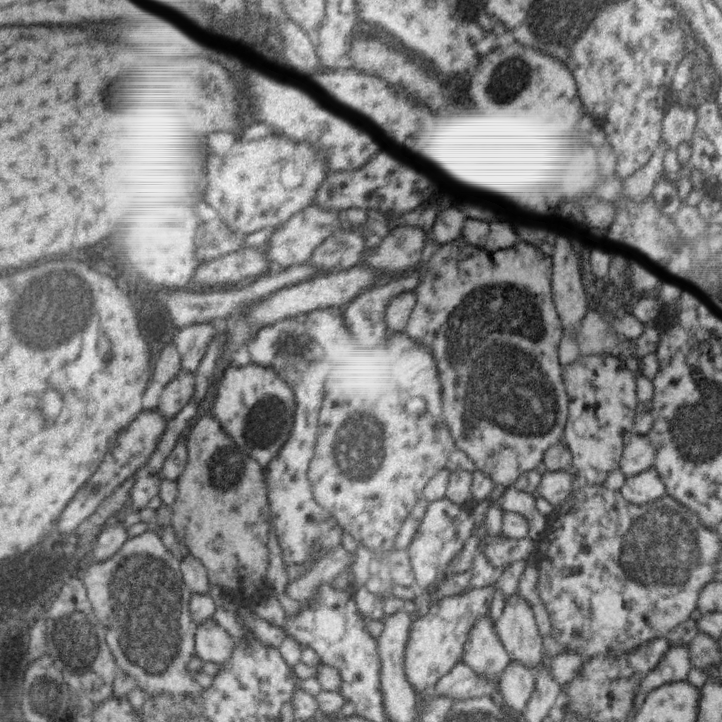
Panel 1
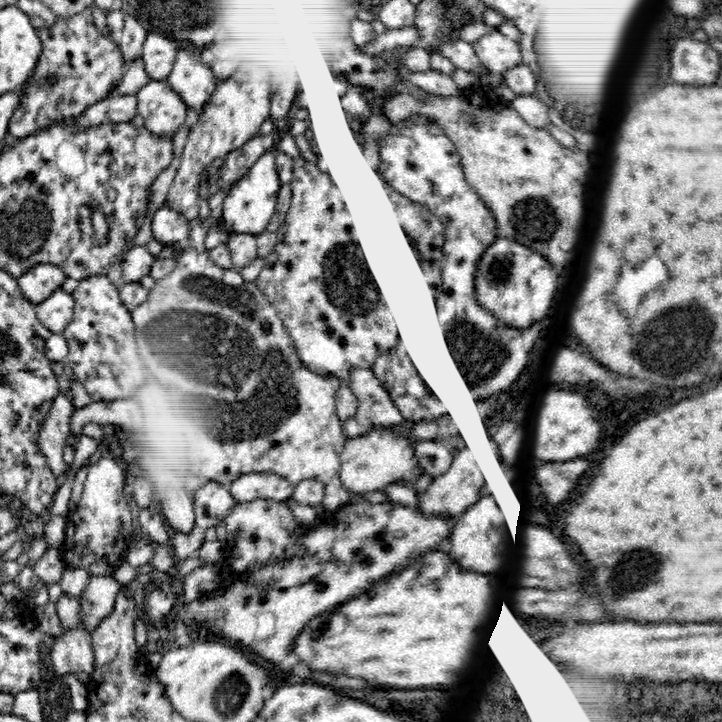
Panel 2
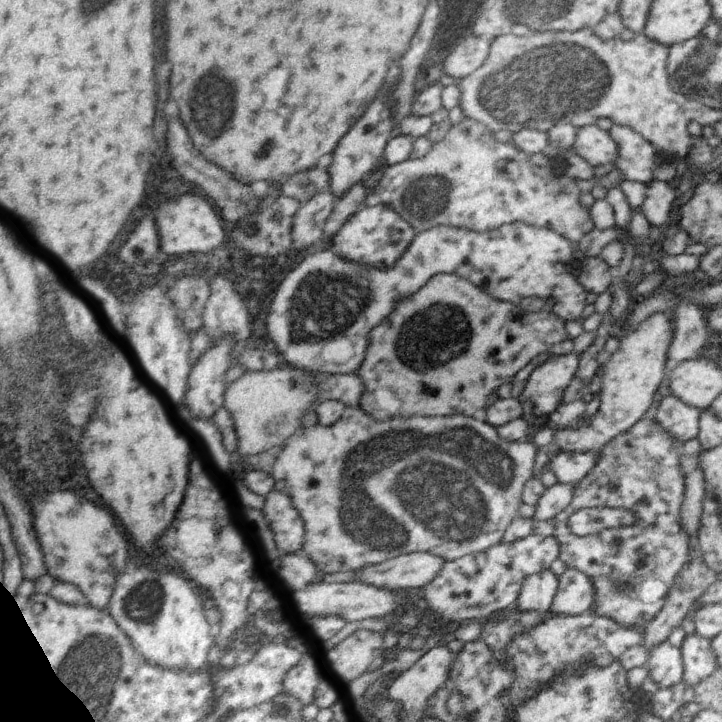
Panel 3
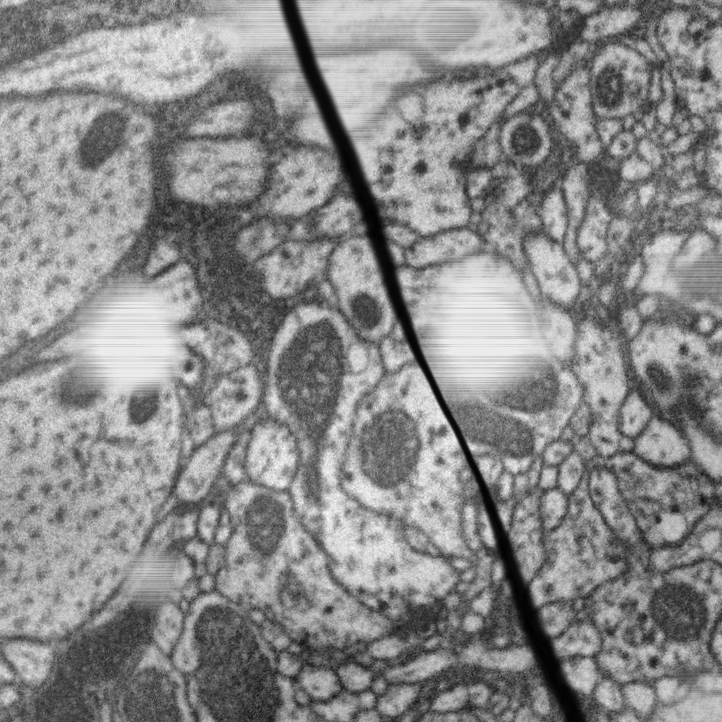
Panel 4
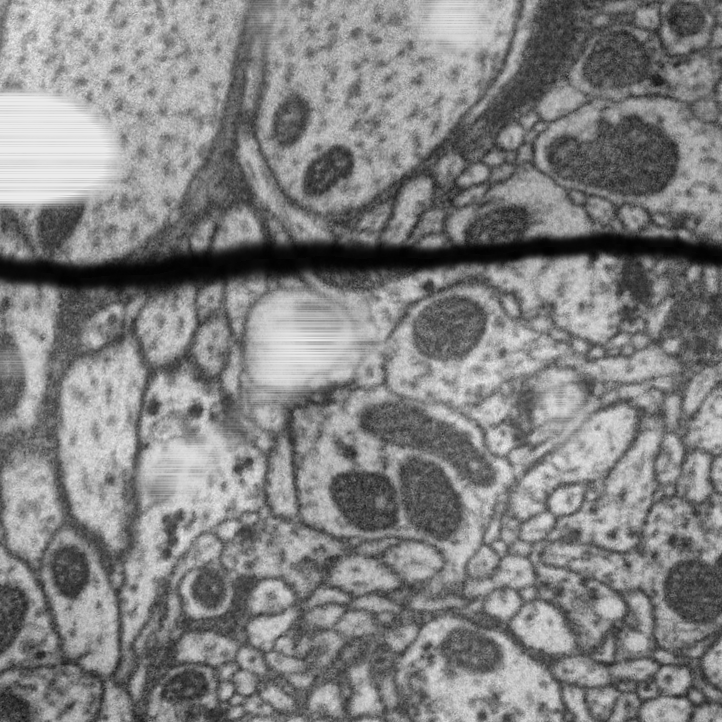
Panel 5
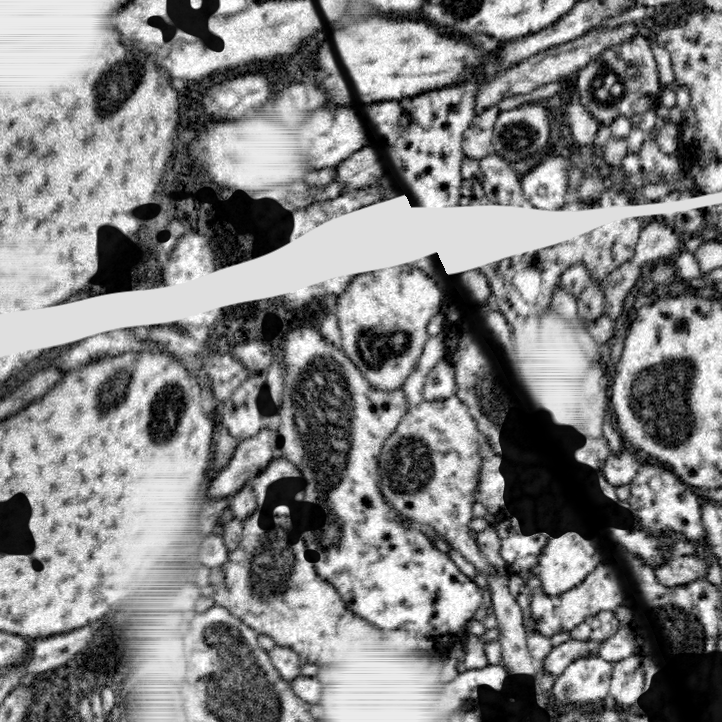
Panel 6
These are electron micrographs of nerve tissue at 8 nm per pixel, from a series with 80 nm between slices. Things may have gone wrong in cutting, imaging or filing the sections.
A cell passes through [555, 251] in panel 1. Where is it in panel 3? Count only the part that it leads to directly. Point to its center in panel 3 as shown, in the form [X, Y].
[406, 572]

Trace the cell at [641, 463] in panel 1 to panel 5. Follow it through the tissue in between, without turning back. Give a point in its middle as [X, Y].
[502, 606]

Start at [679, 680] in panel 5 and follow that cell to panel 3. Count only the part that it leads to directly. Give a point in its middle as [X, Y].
[710, 621]

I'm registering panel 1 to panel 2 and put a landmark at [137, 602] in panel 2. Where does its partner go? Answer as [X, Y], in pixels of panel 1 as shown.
[601, 186]

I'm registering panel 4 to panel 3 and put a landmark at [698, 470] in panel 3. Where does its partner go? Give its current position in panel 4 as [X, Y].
[615, 602]

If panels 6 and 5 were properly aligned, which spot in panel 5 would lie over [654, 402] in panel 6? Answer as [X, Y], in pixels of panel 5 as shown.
[466, 649]

